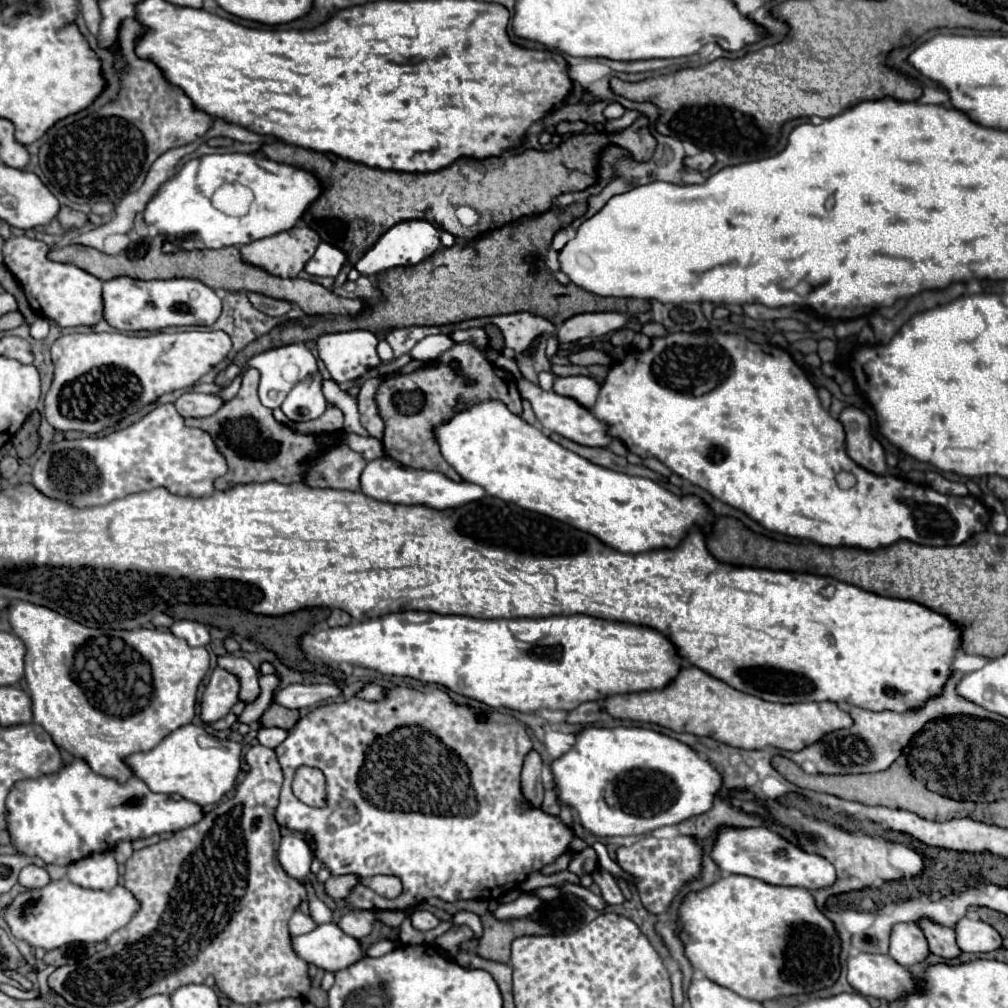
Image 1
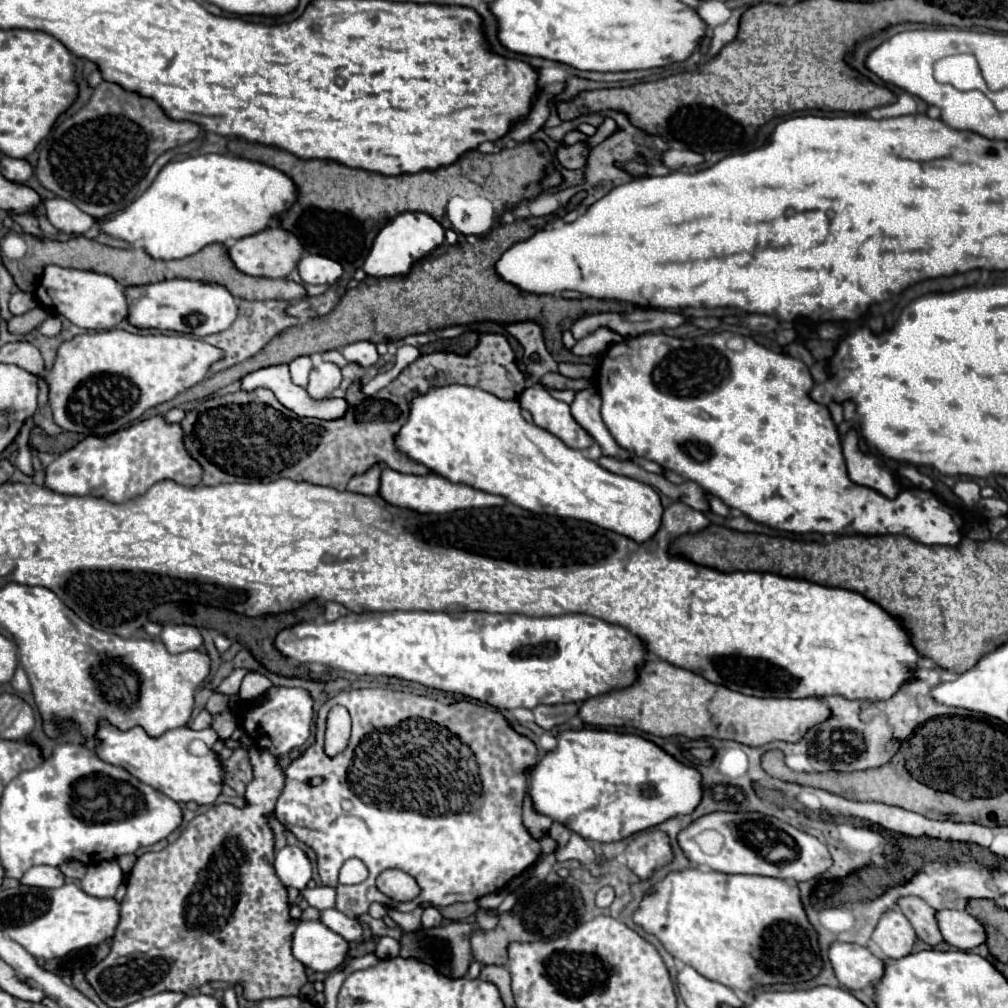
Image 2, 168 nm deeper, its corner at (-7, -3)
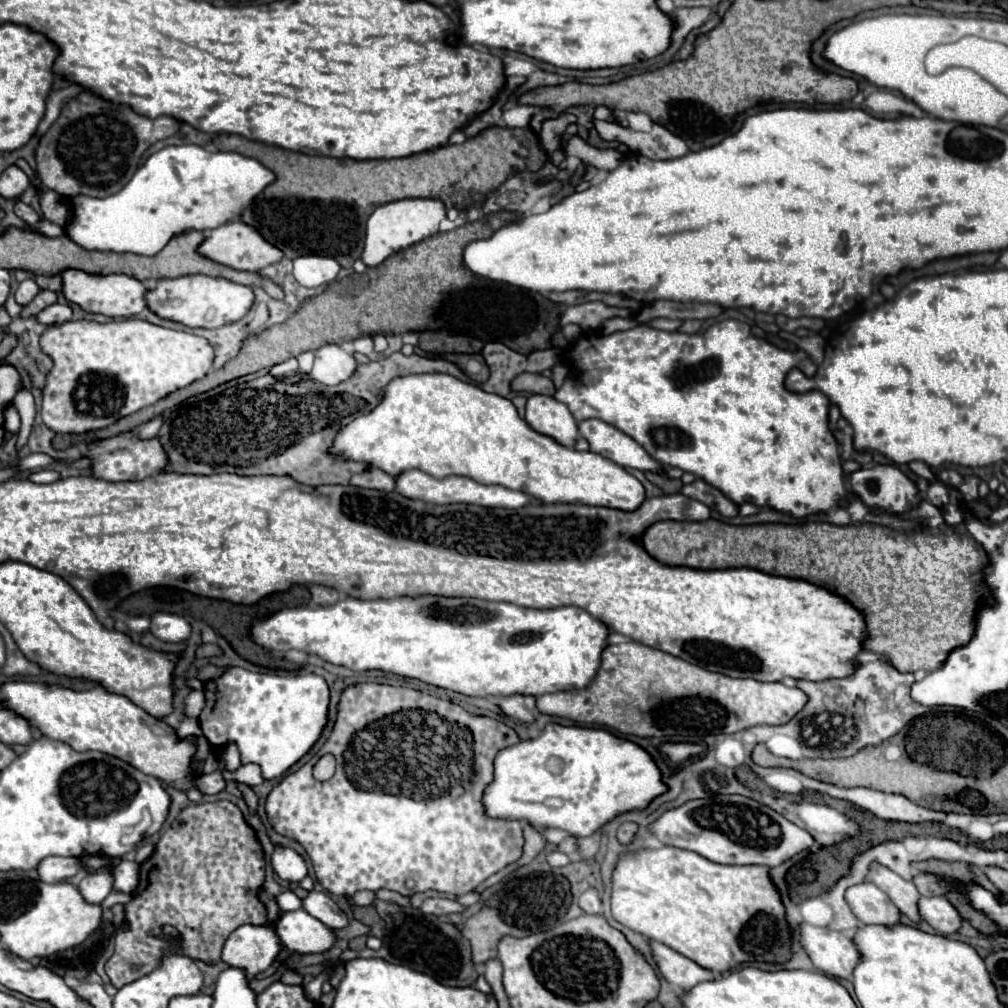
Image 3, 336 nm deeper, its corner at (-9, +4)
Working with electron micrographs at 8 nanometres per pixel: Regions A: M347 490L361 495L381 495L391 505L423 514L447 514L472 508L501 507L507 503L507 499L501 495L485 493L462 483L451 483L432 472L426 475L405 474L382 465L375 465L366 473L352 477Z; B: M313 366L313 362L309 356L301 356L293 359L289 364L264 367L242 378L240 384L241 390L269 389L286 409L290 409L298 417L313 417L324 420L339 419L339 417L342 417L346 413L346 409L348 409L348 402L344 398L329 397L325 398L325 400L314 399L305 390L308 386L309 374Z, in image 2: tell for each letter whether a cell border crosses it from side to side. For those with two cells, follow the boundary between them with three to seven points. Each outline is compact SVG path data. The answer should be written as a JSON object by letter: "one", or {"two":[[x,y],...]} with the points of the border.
{"A":{"two":[[383,467],[380,474],[381,486],[378,491],[379,494]]},"B":{"two":[[287,364],[290,378],[304,388]]}}

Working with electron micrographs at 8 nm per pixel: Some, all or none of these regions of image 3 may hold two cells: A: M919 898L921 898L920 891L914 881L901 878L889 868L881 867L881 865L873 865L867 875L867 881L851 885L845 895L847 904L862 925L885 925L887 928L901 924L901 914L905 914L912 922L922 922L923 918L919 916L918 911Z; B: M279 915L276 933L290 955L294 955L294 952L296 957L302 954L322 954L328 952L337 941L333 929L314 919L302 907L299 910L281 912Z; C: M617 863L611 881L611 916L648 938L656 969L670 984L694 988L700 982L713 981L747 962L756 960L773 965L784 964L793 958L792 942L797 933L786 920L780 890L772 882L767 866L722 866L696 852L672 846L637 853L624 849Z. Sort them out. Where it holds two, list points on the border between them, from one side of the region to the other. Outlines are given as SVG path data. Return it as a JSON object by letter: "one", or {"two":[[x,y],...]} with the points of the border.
{"A":{"two":[[867,881],[869,880],[879,887],[901,913]]},"B":"one","C":{"two":[[649,941],[659,941],[679,951],[703,967],[710,969],[717,975]]}}

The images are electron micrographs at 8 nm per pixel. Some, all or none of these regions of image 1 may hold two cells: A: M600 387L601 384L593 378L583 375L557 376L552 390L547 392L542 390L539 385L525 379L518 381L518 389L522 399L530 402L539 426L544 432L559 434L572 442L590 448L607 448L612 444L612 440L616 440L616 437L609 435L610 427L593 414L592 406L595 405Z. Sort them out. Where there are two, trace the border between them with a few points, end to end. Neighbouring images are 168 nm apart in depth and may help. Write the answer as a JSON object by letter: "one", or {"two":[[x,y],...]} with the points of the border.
{"A":{"two":[[552,389],[562,395],[573,397],[582,405],[591,409]]}}

